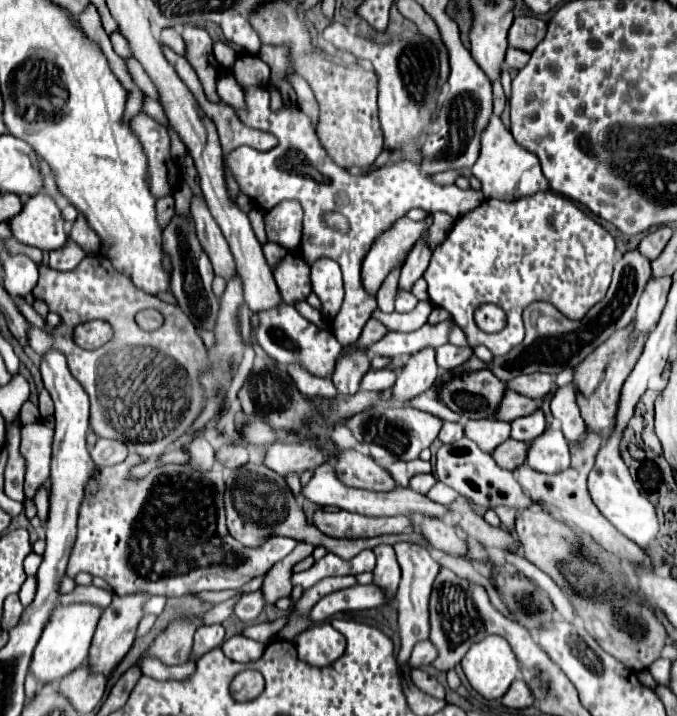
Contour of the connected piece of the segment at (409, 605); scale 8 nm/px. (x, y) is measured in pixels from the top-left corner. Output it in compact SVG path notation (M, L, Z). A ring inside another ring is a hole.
M400 542L394 546L396 556L398 556L398 564L402 568L402 580L400 580L400 588L396 592L398 598L398 626L400 626L400 652L398 652L398 666L404 668L404 664L410 658L412 648L420 642L420 640L428 640L430 636L430 612L428 612L428 602L430 602L430 592L432 592L432 584L440 572L440 566L432 560L430 552L422 546L416 544L406 544Z

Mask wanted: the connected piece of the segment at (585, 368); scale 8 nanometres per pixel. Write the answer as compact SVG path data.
M628 328L624 332L618 332L616 336L610 336L604 344L600 344L592 354L588 354L578 366L574 366L574 390L576 390L576 402L580 408L580 416L586 424L588 432L598 432L602 438L608 438L616 426L616 410L620 402L620 390L626 380L626 376L632 372L644 340L636 344L632 350L632 356L624 356L624 336L628 336Z

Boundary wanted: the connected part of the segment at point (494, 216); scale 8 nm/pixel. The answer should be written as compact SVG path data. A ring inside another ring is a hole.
M544 190L532 196L522 196L514 202L486 200L472 212L460 216L450 228L446 240L434 248L430 266L424 272L424 280L428 282L430 300L452 314L452 320L468 336L470 346L484 344L494 356L502 356L504 352L508 352L508 348L514 348L524 340L522 312L536 300L554 304L570 320L584 318L584 314L604 298L610 286L614 254L616 244L606 228L594 222L566 196ZM486 302L498 304L506 312L508 324L502 332L486 334L476 326L474 310Z

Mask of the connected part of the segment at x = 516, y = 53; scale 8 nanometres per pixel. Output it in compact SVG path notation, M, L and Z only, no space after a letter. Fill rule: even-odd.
M508 48L504 62L506 62L508 68L520 70L520 68L524 68L524 64L528 62L528 58L530 58L528 52L520 52L520 50L516 50L516 48Z

